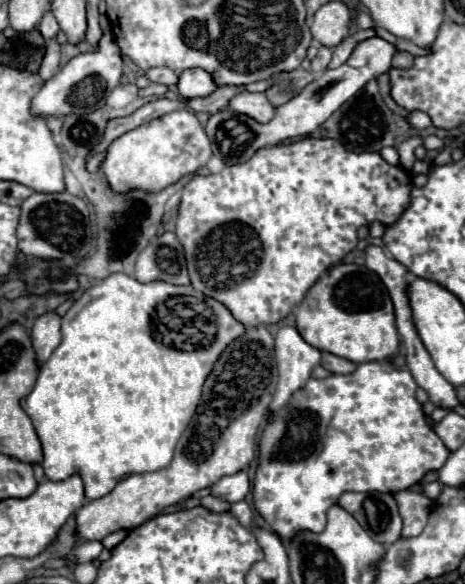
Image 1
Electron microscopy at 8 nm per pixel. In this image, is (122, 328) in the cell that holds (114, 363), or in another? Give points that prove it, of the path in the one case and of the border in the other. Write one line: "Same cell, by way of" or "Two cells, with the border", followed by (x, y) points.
Same cell, by way of (120, 358)

